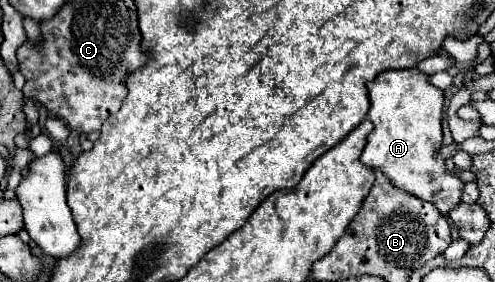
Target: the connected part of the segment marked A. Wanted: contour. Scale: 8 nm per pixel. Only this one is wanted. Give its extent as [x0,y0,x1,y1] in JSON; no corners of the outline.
[361,68,465,216]

